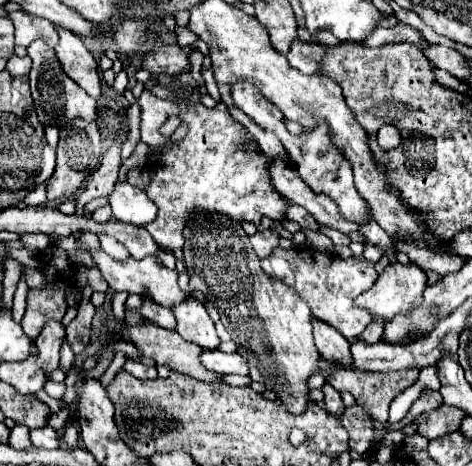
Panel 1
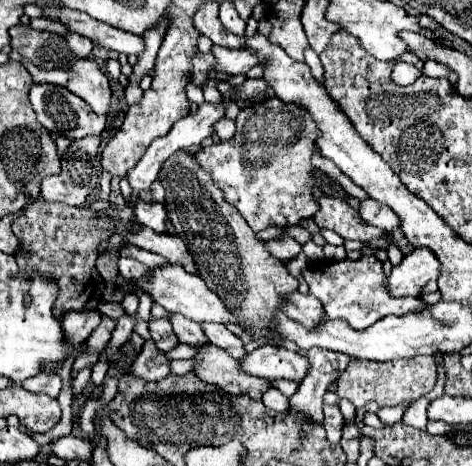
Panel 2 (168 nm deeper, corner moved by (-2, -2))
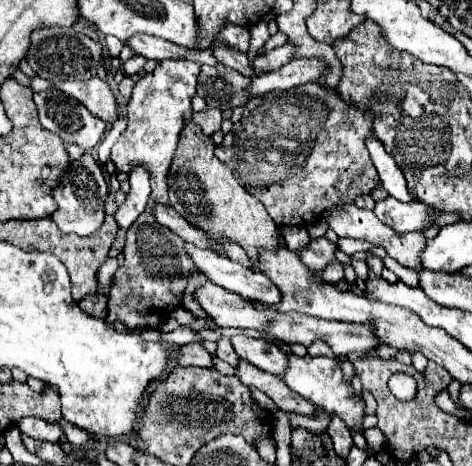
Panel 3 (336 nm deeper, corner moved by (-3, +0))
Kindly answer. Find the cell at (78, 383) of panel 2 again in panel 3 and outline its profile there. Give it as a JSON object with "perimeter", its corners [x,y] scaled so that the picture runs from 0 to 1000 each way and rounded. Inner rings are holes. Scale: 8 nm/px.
{"perimeter":[[[53,895],[36,908],[36,916],[49,933],[61,933],[66,942],[83,942],[83,946],[125,946],[125,938],[133,933],[125,912],[95,908],[78,895]]]}

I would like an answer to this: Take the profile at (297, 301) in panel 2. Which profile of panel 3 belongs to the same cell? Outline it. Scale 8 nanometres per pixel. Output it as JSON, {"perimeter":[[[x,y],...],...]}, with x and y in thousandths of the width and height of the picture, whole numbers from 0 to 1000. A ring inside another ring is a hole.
{"perimeter":[[[396,521],[392,534],[413,560],[413,573],[464,616],[502,629],[515,642],[540,642],[561,655],[587,655],[595,646],[595,624],[553,582],[532,586],[528,577],[506,573],[506,564],[460,547],[456,539],[422,534],[405,521]]]}

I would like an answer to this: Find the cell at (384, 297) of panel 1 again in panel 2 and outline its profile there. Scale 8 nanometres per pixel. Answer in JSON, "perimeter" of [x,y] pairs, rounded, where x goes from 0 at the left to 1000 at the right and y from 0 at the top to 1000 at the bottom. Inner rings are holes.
{"perimeter":[[[877,534],[818,594],[822,629],[831,637],[890,637],[898,612],[911,599],[928,599],[928,573],[932,564],[911,534]]]}

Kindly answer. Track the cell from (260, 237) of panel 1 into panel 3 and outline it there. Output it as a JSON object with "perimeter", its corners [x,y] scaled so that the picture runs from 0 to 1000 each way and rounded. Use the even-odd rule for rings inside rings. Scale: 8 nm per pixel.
{"perimeter":[[[680,509],[680,513],[663,513],[650,534],[633,539],[633,547],[659,577],[684,582],[693,569],[710,560],[710,539],[714,539],[714,526],[701,521],[693,509]]]}

